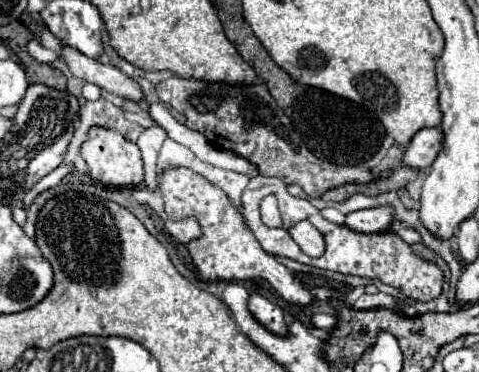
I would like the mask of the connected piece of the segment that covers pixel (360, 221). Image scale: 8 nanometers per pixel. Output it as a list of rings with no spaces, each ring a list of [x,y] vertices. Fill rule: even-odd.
[[[380,205],[372,209],[360,209],[346,215],[346,225],[358,233],[382,233],[394,221],[394,209],[390,205]]]

